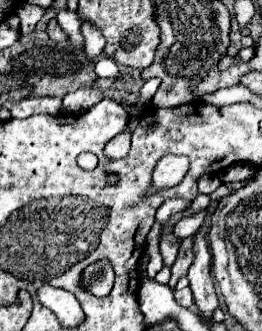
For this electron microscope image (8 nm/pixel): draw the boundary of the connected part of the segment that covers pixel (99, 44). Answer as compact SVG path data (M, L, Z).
M83 18L81 19L81 32L82 37L84 37L84 47L86 47L86 55L92 59L96 57L98 53L102 53L106 41L102 37L102 33L93 26L91 23L87 22Z

